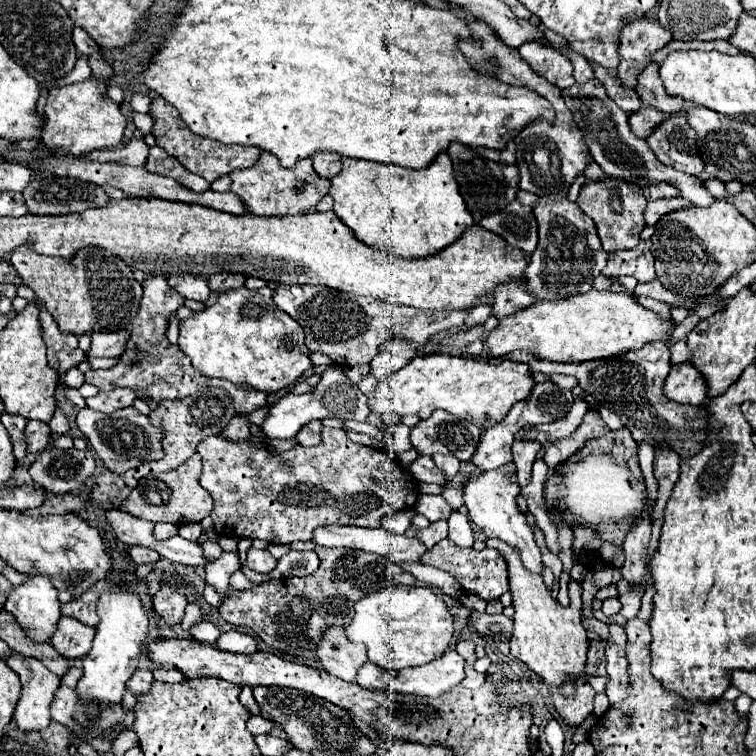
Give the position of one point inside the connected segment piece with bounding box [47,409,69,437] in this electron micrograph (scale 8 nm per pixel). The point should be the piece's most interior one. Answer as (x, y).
(59, 425)

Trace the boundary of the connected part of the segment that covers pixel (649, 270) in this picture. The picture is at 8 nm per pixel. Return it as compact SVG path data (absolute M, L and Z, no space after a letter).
M639 241L635 249L611 251L603 275L609 279L621 275L633 275L639 283L657 279L653 267L653 255L651 255L651 241Z

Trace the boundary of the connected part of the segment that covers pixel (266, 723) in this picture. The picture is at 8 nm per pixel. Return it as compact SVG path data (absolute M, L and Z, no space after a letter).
M257 715L257 717L249 719L247 727L251 729L251 733L257 735L257 733L271 733L271 729L275 727L275 723L269 721L269 719L265 719L265 717L261 717L261 715Z

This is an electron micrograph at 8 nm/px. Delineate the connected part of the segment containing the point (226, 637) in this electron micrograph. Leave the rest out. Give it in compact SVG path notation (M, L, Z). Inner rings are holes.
M227 631L221 633L217 639L217 647L223 651L233 651L233 653L255 653L257 651L257 641L245 631Z

